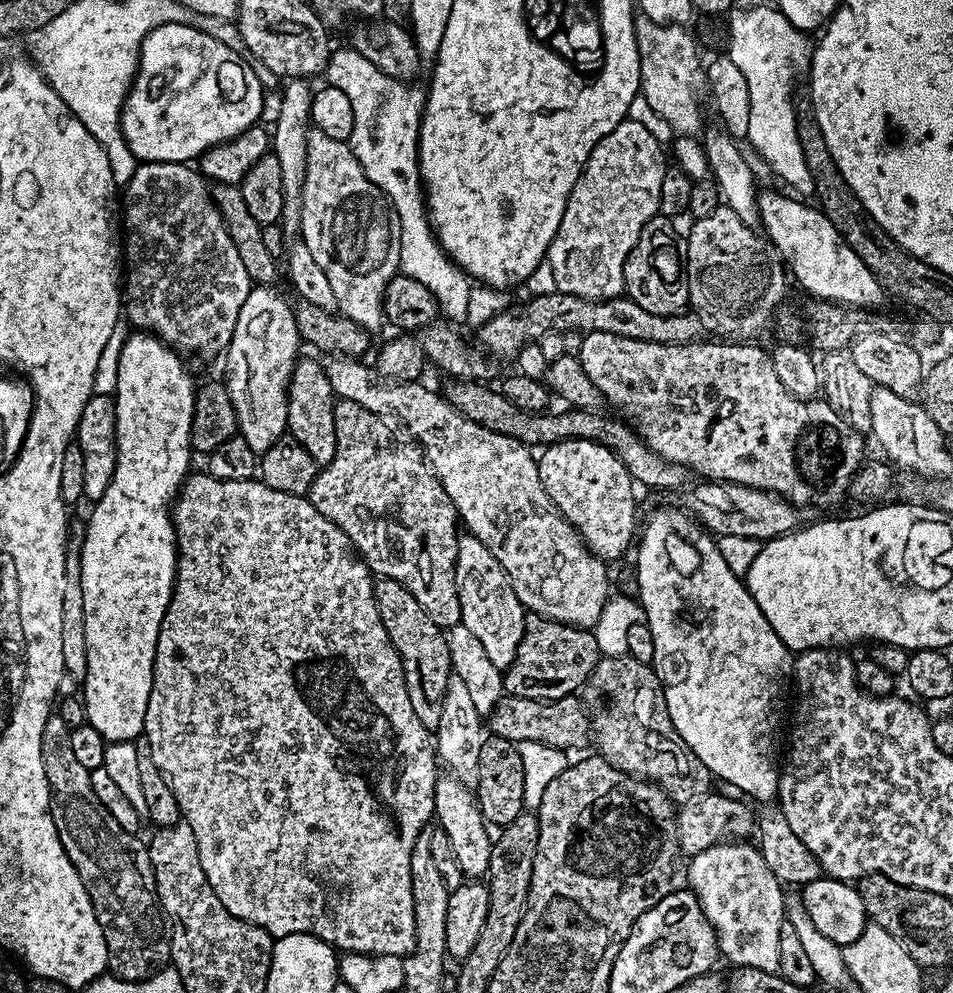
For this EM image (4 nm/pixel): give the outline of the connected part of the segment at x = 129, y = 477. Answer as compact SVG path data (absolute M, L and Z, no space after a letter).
M139 330L129 335L125 345L122 346L121 357L118 360L117 388L114 393L116 401L116 465L114 478L110 478L110 486L106 486L106 494L91 505L92 513L88 516L88 525L82 528L84 541L80 551L80 581L82 582L82 610L86 610L86 662L88 669L82 681L82 699L84 701L84 714L86 723L94 726L98 734L102 734L105 742L118 740L135 741L144 730L146 706L150 702L152 689L152 667L156 657L156 643L158 630L172 597L172 589L176 582L176 531L172 525L171 507L179 493L180 485L189 475L188 463L194 457L192 447L192 415L194 414L194 398L196 397L197 381L192 381L188 368L183 364L181 353L163 344L158 337Z

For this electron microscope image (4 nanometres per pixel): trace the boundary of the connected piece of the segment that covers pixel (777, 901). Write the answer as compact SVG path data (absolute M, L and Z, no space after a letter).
M721 842L702 850L687 861L688 884L691 891L700 899L706 918L716 931L718 952L732 963L741 968L757 968L763 972L779 973L778 966L778 934L780 925L785 923L784 897L785 889L770 866L762 858L759 847L750 846L748 842Z

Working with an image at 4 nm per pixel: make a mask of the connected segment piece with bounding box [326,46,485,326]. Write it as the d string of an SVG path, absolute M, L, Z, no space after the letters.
M351 46L331 53L326 69L327 83L345 92L353 107L353 132L346 143L352 148L354 158L362 166L366 178L374 182L392 203L396 212L396 226L400 230L400 267L405 276L414 278L436 299L436 307L444 312L453 325L481 323L484 308L476 301L473 281L448 259L447 253L436 241L428 222L426 197L422 191L420 162L416 158L416 143L420 137L422 96L412 89L411 83L396 80L378 70L374 62L362 58Z

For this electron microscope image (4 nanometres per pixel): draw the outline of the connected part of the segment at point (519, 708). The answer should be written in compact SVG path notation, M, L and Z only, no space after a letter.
M505 694L486 717L486 728L493 736L515 742L538 742L563 752L580 748L590 740L590 721L579 695L563 696L557 700L531 700Z

